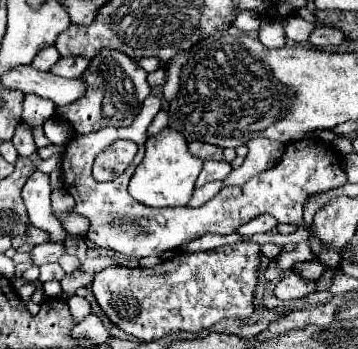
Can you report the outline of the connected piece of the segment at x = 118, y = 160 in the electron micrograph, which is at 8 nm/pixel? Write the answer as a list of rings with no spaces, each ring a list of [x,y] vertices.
[[[125,139],[113,141],[103,153],[97,155],[93,165],[93,175],[97,181],[111,181],[115,175],[121,175],[137,153],[137,145]]]

